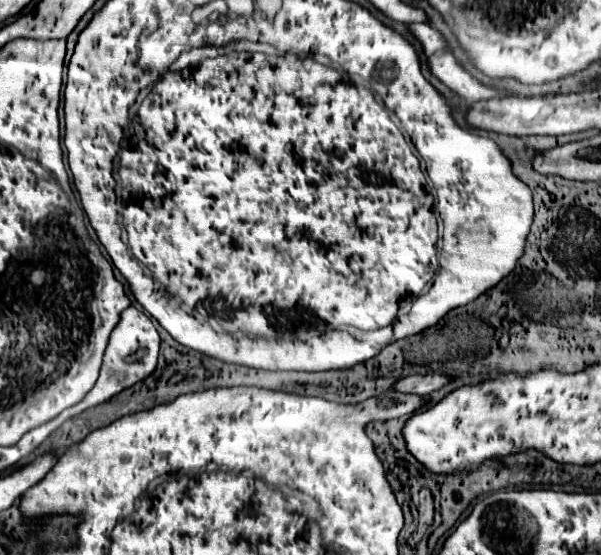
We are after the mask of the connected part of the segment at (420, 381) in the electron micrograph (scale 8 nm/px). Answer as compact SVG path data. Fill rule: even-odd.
M432 374L432 376L404 376L400 378L392 390L398 392L406 392L406 394L418 394L418 396L426 396L432 390L438 390L440 386L444 386L450 378L442 376L442 374Z

